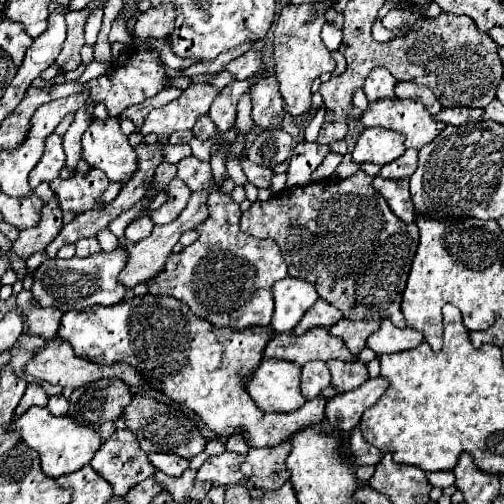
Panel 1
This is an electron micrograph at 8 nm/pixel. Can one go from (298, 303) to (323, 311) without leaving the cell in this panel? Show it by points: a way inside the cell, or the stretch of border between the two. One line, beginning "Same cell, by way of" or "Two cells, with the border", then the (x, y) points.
Two cells, with the border (293, 331), (293, 328), (303, 317), (303, 314), (309, 308), (312, 308), (313, 304), (320, 297)

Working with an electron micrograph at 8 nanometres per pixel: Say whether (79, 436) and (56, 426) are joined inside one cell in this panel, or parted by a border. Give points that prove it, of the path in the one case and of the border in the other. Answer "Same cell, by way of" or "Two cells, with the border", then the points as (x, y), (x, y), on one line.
Same cell, by way of (62, 438)

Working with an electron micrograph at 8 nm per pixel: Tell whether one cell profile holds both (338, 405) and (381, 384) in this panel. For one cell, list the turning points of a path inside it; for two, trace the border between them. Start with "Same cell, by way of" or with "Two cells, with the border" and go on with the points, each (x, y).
Same cell, by way of (344, 402)

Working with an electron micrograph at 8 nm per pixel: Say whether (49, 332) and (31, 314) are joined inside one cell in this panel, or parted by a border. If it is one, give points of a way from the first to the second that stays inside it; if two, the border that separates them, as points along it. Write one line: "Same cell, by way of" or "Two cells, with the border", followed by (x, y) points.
Same cell, by way of (37, 326)

